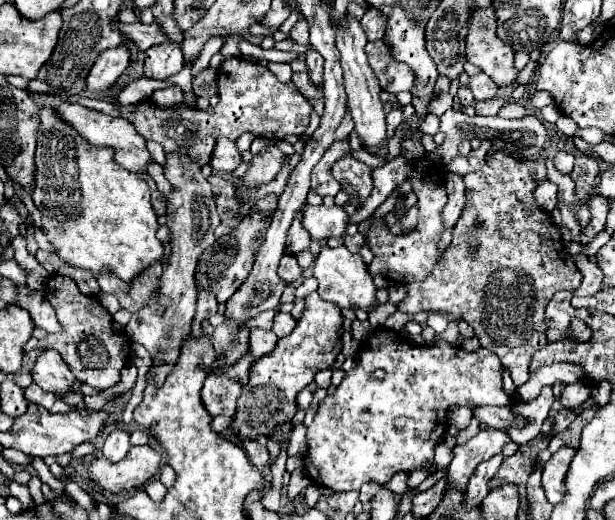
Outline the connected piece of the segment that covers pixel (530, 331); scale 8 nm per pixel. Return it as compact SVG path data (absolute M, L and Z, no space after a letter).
M488 152L486 166L480 172L470 172L464 176L468 202L454 226L454 238L450 246L426 280L406 284L408 294L398 304L398 310L404 314L428 310L448 314L454 322L464 320L468 326L472 326L480 346L498 354L502 364L510 368L516 386L522 386L528 380L532 354L548 344L544 310L550 298L560 290L576 290L582 282L582 274L574 264L574 256L562 242L560 228L534 200L534 190L540 180L546 180L546 162L542 158L516 160L504 152Z

